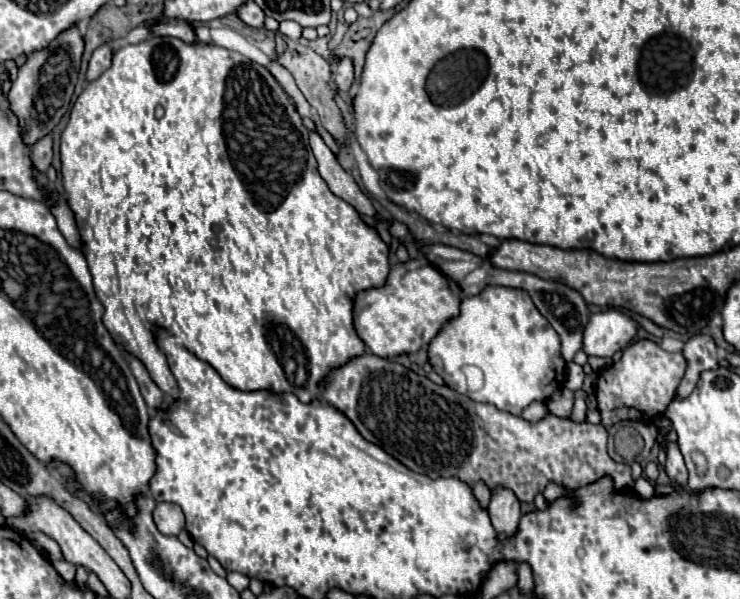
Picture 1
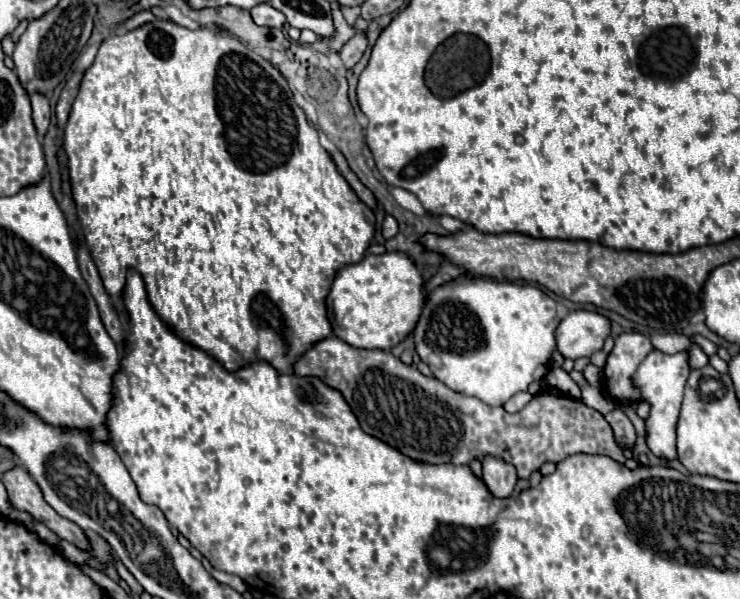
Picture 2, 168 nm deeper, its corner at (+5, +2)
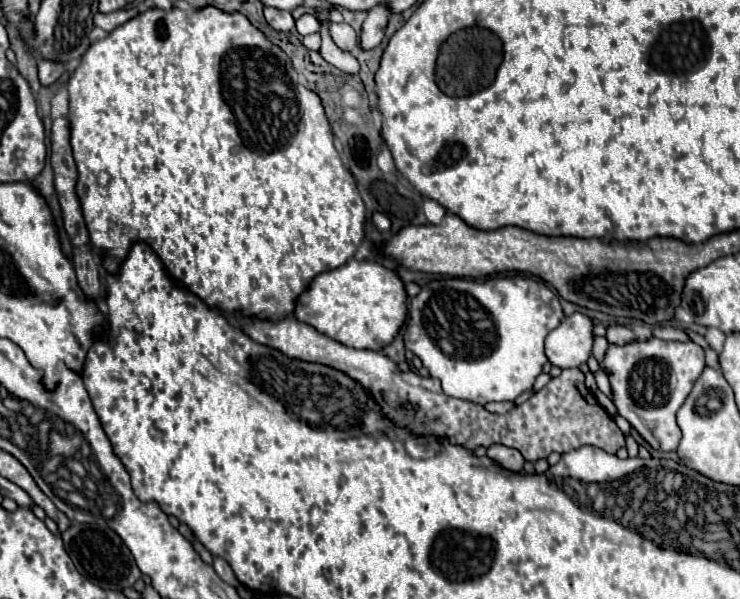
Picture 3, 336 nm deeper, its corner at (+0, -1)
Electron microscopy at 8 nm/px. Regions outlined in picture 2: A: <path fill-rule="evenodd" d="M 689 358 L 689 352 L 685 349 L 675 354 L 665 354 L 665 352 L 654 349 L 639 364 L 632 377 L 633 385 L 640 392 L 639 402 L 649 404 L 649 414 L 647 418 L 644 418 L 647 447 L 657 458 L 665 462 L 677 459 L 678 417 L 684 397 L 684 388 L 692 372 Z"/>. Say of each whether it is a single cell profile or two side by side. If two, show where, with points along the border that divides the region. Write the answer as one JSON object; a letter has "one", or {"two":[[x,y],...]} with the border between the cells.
{"A":"one"}

